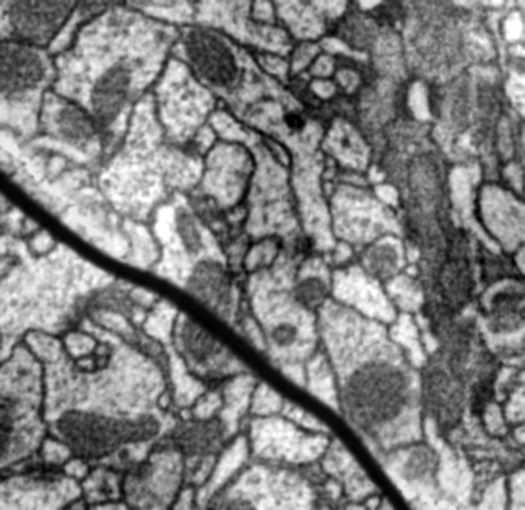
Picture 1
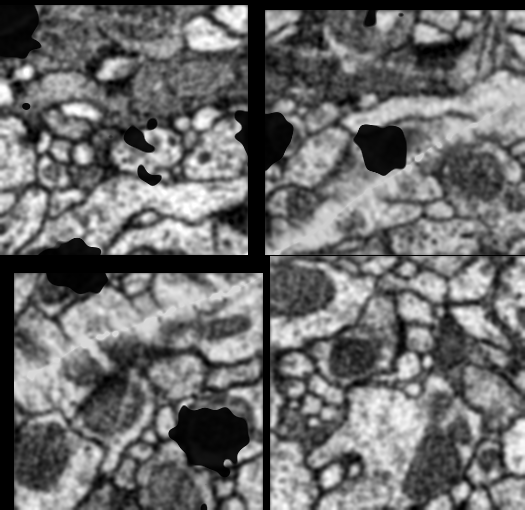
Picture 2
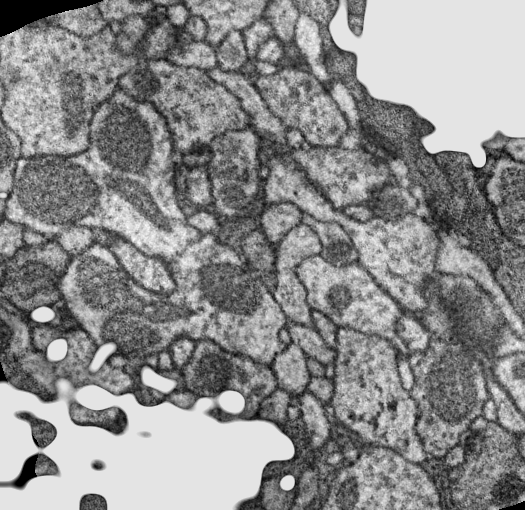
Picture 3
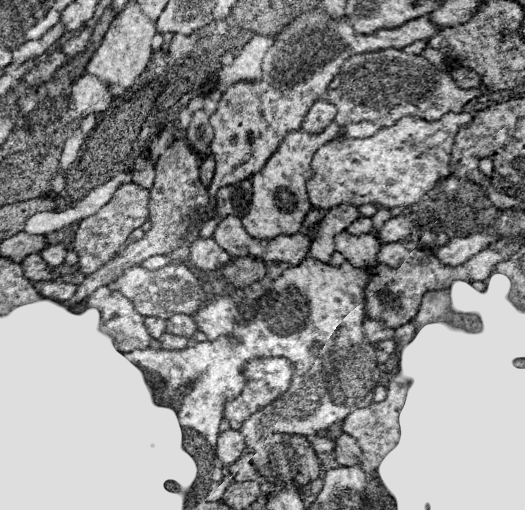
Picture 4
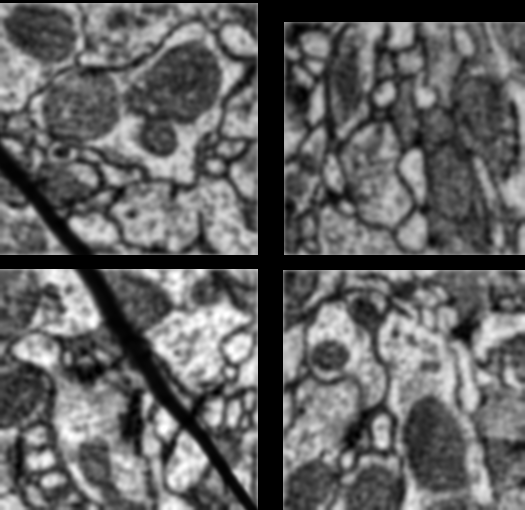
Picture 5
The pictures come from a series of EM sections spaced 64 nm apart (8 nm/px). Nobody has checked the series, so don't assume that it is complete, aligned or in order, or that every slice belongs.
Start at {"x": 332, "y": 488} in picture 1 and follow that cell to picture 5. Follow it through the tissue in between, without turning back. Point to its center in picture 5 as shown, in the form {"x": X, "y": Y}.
{"x": 327, "y": 422}

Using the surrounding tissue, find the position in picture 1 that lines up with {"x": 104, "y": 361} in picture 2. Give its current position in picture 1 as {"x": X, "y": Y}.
{"x": 127, "y": 105}

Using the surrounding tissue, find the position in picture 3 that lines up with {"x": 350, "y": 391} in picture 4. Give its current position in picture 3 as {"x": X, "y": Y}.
{"x": 118, "y": 332}

